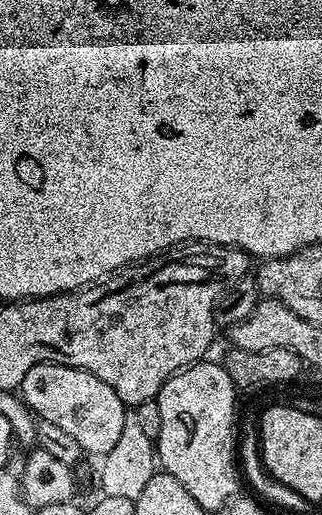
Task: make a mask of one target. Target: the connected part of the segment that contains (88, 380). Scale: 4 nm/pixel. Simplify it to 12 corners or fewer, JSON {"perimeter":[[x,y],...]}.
{"perimeter":[[46,361],[24,375],[35,418],[83,454],[119,442],[128,407],[88,371]]}

